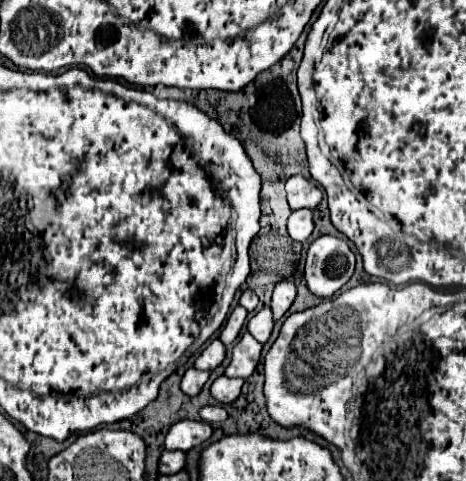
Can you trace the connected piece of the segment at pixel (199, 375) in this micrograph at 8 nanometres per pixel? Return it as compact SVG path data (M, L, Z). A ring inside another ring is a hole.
M189 368L181 380L181 390L187 396L197 396L201 392L201 388L205 386L205 382L209 380L209 372L201 372L197 368Z

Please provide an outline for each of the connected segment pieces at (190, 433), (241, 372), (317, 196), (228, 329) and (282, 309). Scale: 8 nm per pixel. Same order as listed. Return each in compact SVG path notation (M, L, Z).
M181 420L175 426L171 426L167 438L165 438L165 448L167 450L183 450L189 452L191 448L203 444L209 440L213 434L211 424L207 422L195 422L195 420Z
M245 332L233 350L233 360L227 366L225 374L237 376L237 378L249 378L259 364L261 350L263 350L263 344L259 344L249 332Z
M297 174L287 180L287 200L293 210L315 208L323 200L323 192L317 184Z
M237 306L237 308L231 312L231 316L227 318L227 322L225 322L223 330L221 330L221 336L219 336L219 340L221 340L225 346L229 346L231 342L235 342L235 338L239 336L239 332L241 332L241 328L243 328L243 324L245 324L247 314L249 314L249 312L247 312L243 306Z
M283 280L275 286L273 292L273 300L271 300L271 310L273 310L273 318L279 320L285 316L285 312L291 308L293 300L297 296L297 288L291 280Z

